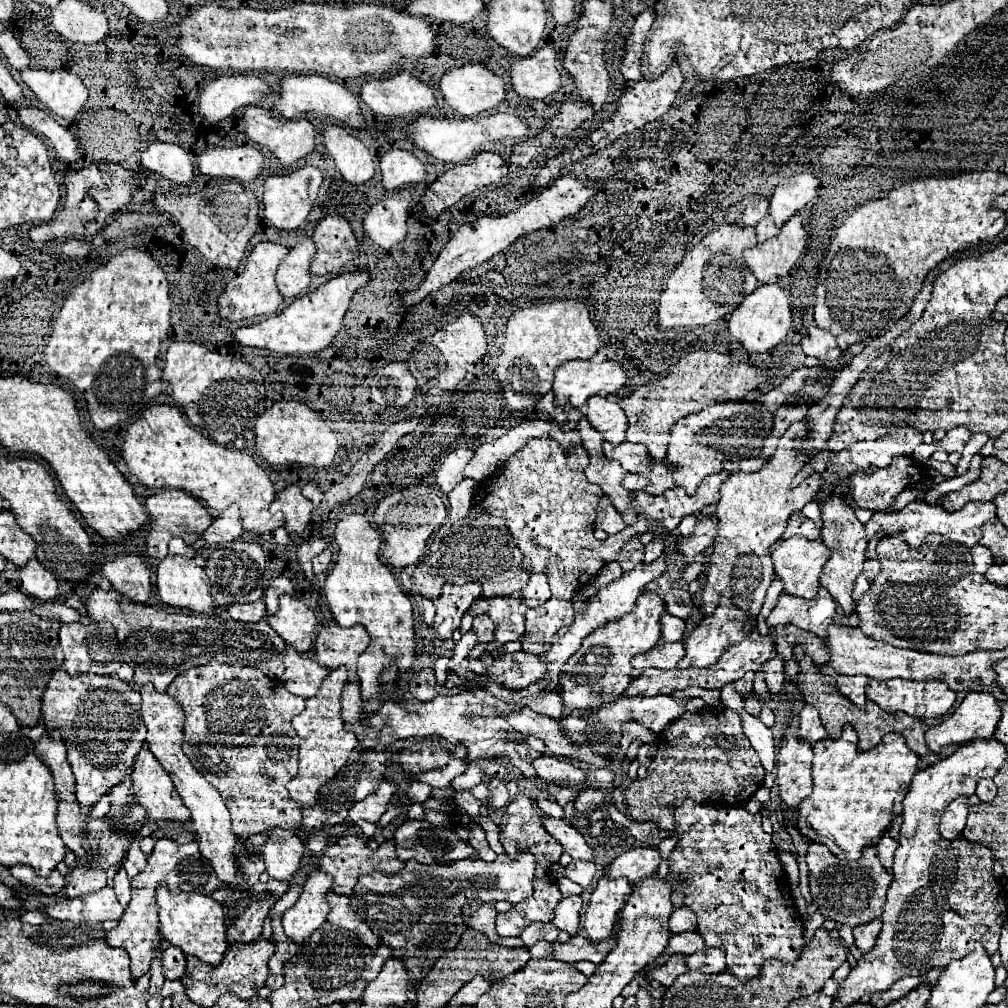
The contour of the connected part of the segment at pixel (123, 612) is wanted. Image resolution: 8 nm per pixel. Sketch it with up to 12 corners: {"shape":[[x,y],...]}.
{"shape":[[96,589],[138,687],[160,693],[206,659],[284,671],[282,637],[226,613],[184,615]]}

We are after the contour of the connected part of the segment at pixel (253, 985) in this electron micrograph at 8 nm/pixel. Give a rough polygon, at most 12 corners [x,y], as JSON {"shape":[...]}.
{"shape":[[274,943],[232,945],[218,967],[186,957],[188,999],[250,999],[264,987]]}

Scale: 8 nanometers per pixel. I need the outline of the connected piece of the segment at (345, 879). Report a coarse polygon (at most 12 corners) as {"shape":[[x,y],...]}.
{"shape":[[346,833],[320,859],[334,893],[350,896],[360,873],[404,867],[394,837],[378,849]]}

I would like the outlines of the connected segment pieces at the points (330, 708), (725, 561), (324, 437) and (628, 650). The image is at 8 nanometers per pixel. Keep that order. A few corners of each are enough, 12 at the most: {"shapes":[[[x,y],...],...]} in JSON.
{"shapes":[[[346,669],[330,671],[292,719],[300,737],[292,801],[310,807],[346,765],[356,735],[340,719]],[[782,445],[734,473],[700,591],[756,617],[774,579],[770,547],[820,489],[792,487],[808,457]],[[300,401],[256,421],[270,465],[330,467],[338,449],[326,421]],[[662,599],[584,637],[562,665],[564,715],[620,697],[630,659],[660,639]]]}

